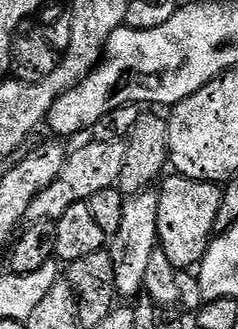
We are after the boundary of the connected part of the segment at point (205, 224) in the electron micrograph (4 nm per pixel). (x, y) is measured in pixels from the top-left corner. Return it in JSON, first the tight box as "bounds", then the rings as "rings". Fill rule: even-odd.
{"bounds":[158,175,222,271],"rings":[[[179,175],[165,176],[159,182],[158,192],[158,247],[178,271],[188,271],[199,266],[206,255],[208,242],[216,233],[216,220],[222,192],[219,184],[195,181]]]}

